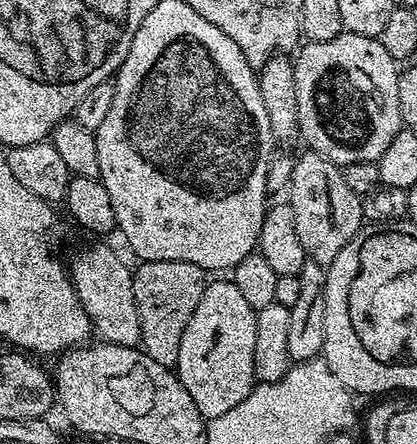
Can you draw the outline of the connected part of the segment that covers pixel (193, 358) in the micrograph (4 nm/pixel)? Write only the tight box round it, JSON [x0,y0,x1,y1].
[175,279,256,416]

